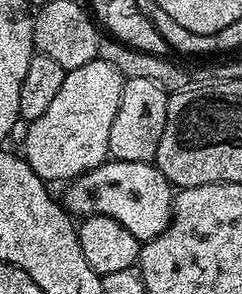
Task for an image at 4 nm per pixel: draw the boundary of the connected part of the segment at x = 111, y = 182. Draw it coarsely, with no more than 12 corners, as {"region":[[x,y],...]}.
{"region":[[108,159],[66,205],[142,243],[169,232],[174,189],[155,164]]}

